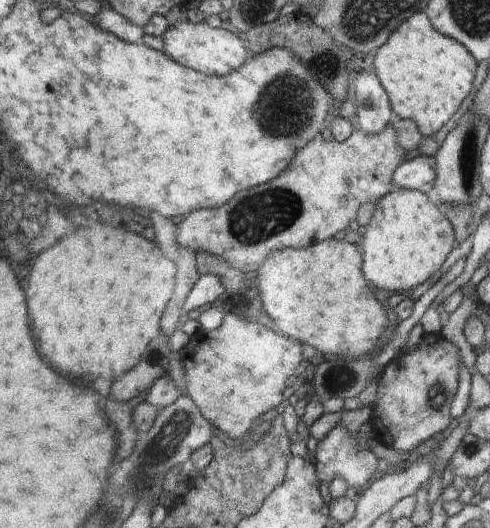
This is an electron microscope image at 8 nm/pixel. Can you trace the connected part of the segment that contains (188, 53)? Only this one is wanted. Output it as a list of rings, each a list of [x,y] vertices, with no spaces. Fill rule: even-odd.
[[[178,21],[168,27],[162,35],[164,49],[166,55],[170,59],[177,60],[182,67],[202,72],[204,75],[223,76],[229,74],[230,71],[237,70],[246,61],[246,49],[242,45],[242,41],[232,35],[230,31],[223,28],[212,29],[212,27],[203,22],[192,23],[190,21]]]

